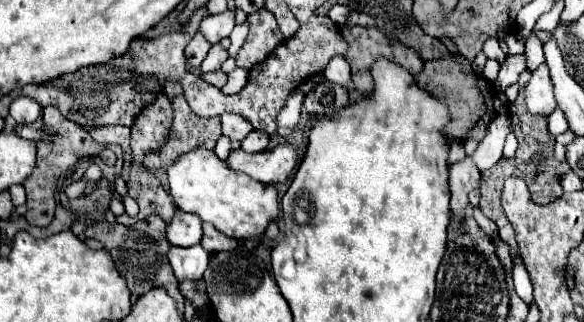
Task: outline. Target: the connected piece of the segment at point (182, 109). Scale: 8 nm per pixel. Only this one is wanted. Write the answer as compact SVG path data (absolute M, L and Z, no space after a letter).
M177 95L173 99L173 111L175 117L169 131L169 139L161 149L145 155L143 167L147 169L165 169L173 165L175 159L197 147L213 149L217 139L221 137L219 117L215 119L197 117L191 109L187 109L187 101L183 95Z

